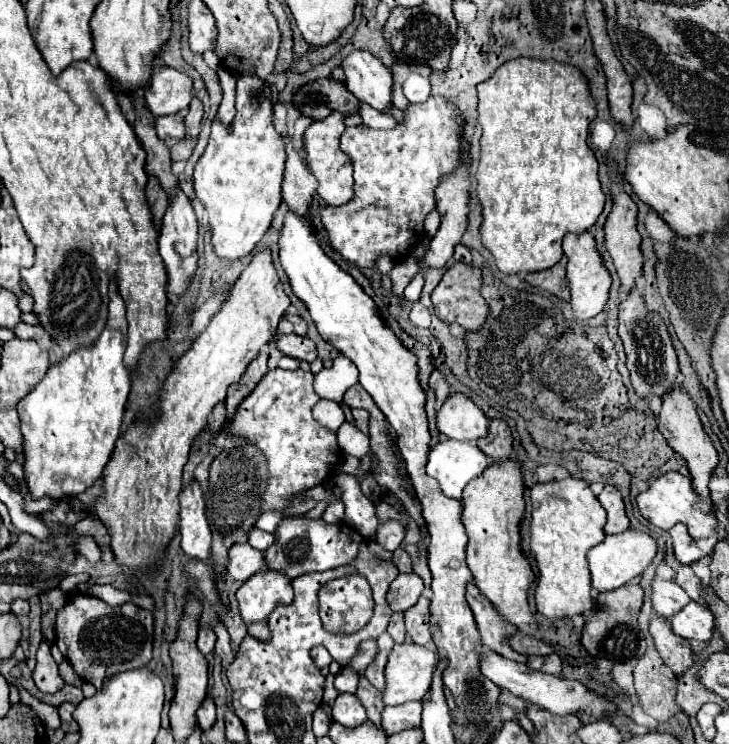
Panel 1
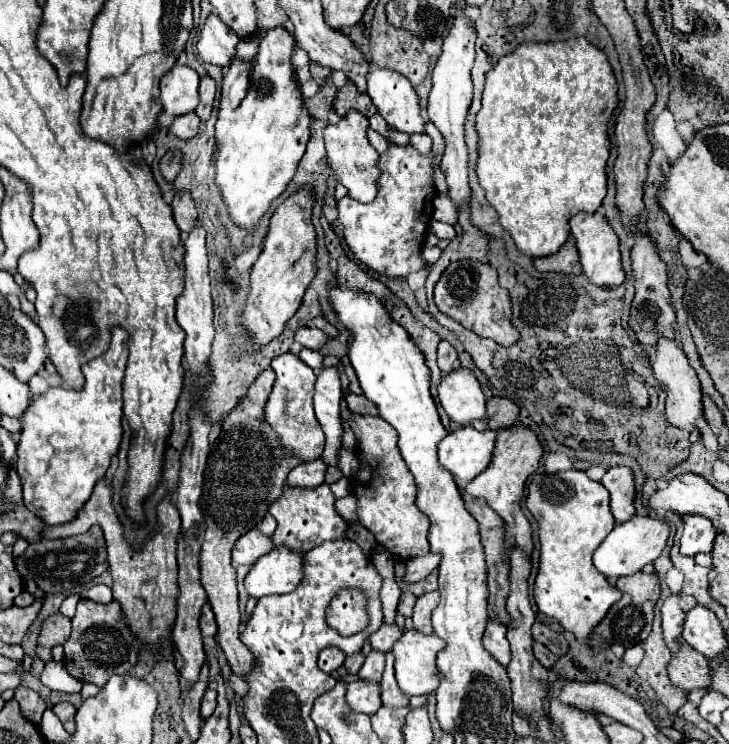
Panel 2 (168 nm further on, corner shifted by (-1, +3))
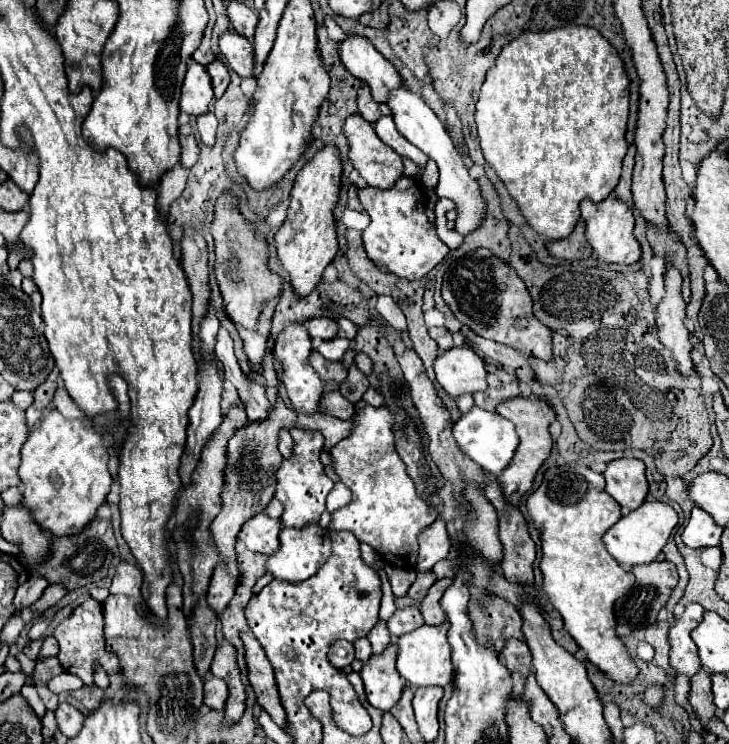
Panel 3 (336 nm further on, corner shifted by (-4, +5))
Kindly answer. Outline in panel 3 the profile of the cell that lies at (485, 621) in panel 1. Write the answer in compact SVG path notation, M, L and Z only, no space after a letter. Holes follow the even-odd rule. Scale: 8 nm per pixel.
M508 638L502 650L502 658L504 658L504 666L510 672L518 672L522 678L526 678L532 670L532 654L526 646L526 642L516 640L516 638Z

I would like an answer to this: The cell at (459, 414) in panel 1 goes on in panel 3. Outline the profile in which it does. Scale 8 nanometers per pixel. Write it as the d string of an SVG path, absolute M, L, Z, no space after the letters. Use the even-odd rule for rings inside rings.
M450 348L442 352L434 362L436 380L446 390L452 400L458 400L462 394L476 394L486 390L486 364L470 348Z

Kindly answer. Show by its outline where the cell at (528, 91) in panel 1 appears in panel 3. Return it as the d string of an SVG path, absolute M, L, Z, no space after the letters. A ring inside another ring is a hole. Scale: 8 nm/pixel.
M564 26L556 30L546 32L522 32L518 38L514 38L510 44L506 44L496 58L494 66L486 74L486 82L480 88L478 102L476 102L476 126L478 126L478 138L484 152L484 160L496 170L498 178L504 182L508 194L514 198L514 202L520 208L520 214L526 218L530 228L544 238L544 240L562 240L570 236L576 222L580 220L580 208L578 204L588 198L592 202L602 202L618 184L620 172L622 172L622 158L628 150L624 134L626 134L626 122L628 122L628 76L624 72L624 62L620 60L618 52L608 44L608 40L590 26Z

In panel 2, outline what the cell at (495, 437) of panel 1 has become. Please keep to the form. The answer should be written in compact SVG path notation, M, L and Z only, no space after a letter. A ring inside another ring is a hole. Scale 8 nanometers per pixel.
M491 396L487 400L487 418L483 418L483 422L473 422L473 426L477 430L499 430L511 426L517 420L517 416L519 406L513 400Z

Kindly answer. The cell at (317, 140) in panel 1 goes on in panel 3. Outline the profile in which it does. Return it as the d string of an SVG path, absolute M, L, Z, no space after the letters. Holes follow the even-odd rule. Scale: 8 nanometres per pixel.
M352 114L344 122L344 134L346 134L348 146L350 146L348 158L350 158L352 166L360 172L360 176L368 182L368 186L380 188L380 190L392 188L394 182L402 176L402 158L376 136L374 126L370 122L366 122L360 114Z

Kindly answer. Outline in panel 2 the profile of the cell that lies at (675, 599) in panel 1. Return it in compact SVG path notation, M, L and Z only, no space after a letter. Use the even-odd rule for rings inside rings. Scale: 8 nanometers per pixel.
M673 594L665 600L661 614L663 614L663 638L667 644L671 644L671 648L675 650L675 644L681 640L681 632L683 632L683 622L687 612L695 606L695 598L691 596L681 596L681 594Z

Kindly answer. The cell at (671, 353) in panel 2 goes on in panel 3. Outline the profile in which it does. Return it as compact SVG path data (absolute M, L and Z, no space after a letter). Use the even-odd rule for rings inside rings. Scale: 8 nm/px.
M668 268L664 276L666 284L666 296L660 302L656 310L656 326L658 326L658 338L662 344L670 350L672 360L676 364L676 372L680 376L690 376L694 372L692 366L692 342L690 342L690 332L684 326L684 316L686 316L686 302L682 300L680 286L682 286L682 276L678 270Z

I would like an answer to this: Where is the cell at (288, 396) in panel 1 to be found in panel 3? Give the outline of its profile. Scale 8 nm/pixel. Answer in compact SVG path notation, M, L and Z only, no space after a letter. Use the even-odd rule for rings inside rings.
M302 324L286 326L286 330L276 338L276 344L272 350L274 360L278 360L282 364L282 372L278 374L278 380L284 384L290 406L298 414L306 414L306 416L312 416L318 412L318 402L322 396L322 380L318 378L314 368L308 364L310 352L312 352L312 340L306 332L306 326L302 326Z

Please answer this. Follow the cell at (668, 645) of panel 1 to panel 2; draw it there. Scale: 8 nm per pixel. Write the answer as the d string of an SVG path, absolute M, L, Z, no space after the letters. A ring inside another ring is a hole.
M679 642L669 662L669 678L685 694L691 690L707 690L711 686L711 666L703 654L695 654L687 642Z

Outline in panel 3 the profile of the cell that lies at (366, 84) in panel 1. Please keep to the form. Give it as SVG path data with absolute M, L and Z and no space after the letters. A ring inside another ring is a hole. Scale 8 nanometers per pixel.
M394 88L390 90L388 94L388 100L386 100L388 108L392 110L392 118L394 118L394 124L398 128L398 132L408 140L412 142L416 148L420 148L426 156L430 156L438 168L440 168L440 182L438 186L434 188L436 196L438 198L450 198L456 202L456 210L458 210L458 218L456 218L456 232L466 236L470 234L480 222L482 222L482 214L484 214L484 200L478 192L478 182L474 178L468 176L468 170L466 166L462 164L462 158L458 156L450 136L446 136L446 130L444 130L444 124L440 122L440 118L430 110L430 106L418 96L414 94L410 88Z

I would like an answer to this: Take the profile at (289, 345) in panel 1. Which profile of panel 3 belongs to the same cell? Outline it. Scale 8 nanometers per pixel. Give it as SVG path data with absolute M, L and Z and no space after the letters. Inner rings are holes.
M320 316L320 318L312 318L308 324L308 334L310 338L322 338L322 340L332 340L338 332L338 326L332 318L326 318L326 316Z

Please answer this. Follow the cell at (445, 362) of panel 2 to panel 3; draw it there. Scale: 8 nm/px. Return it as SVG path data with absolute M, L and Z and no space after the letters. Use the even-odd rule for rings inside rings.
M428 328L428 330L430 330L430 336L436 340L440 352L446 352L446 350L450 350L454 346L452 334L446 328Z

